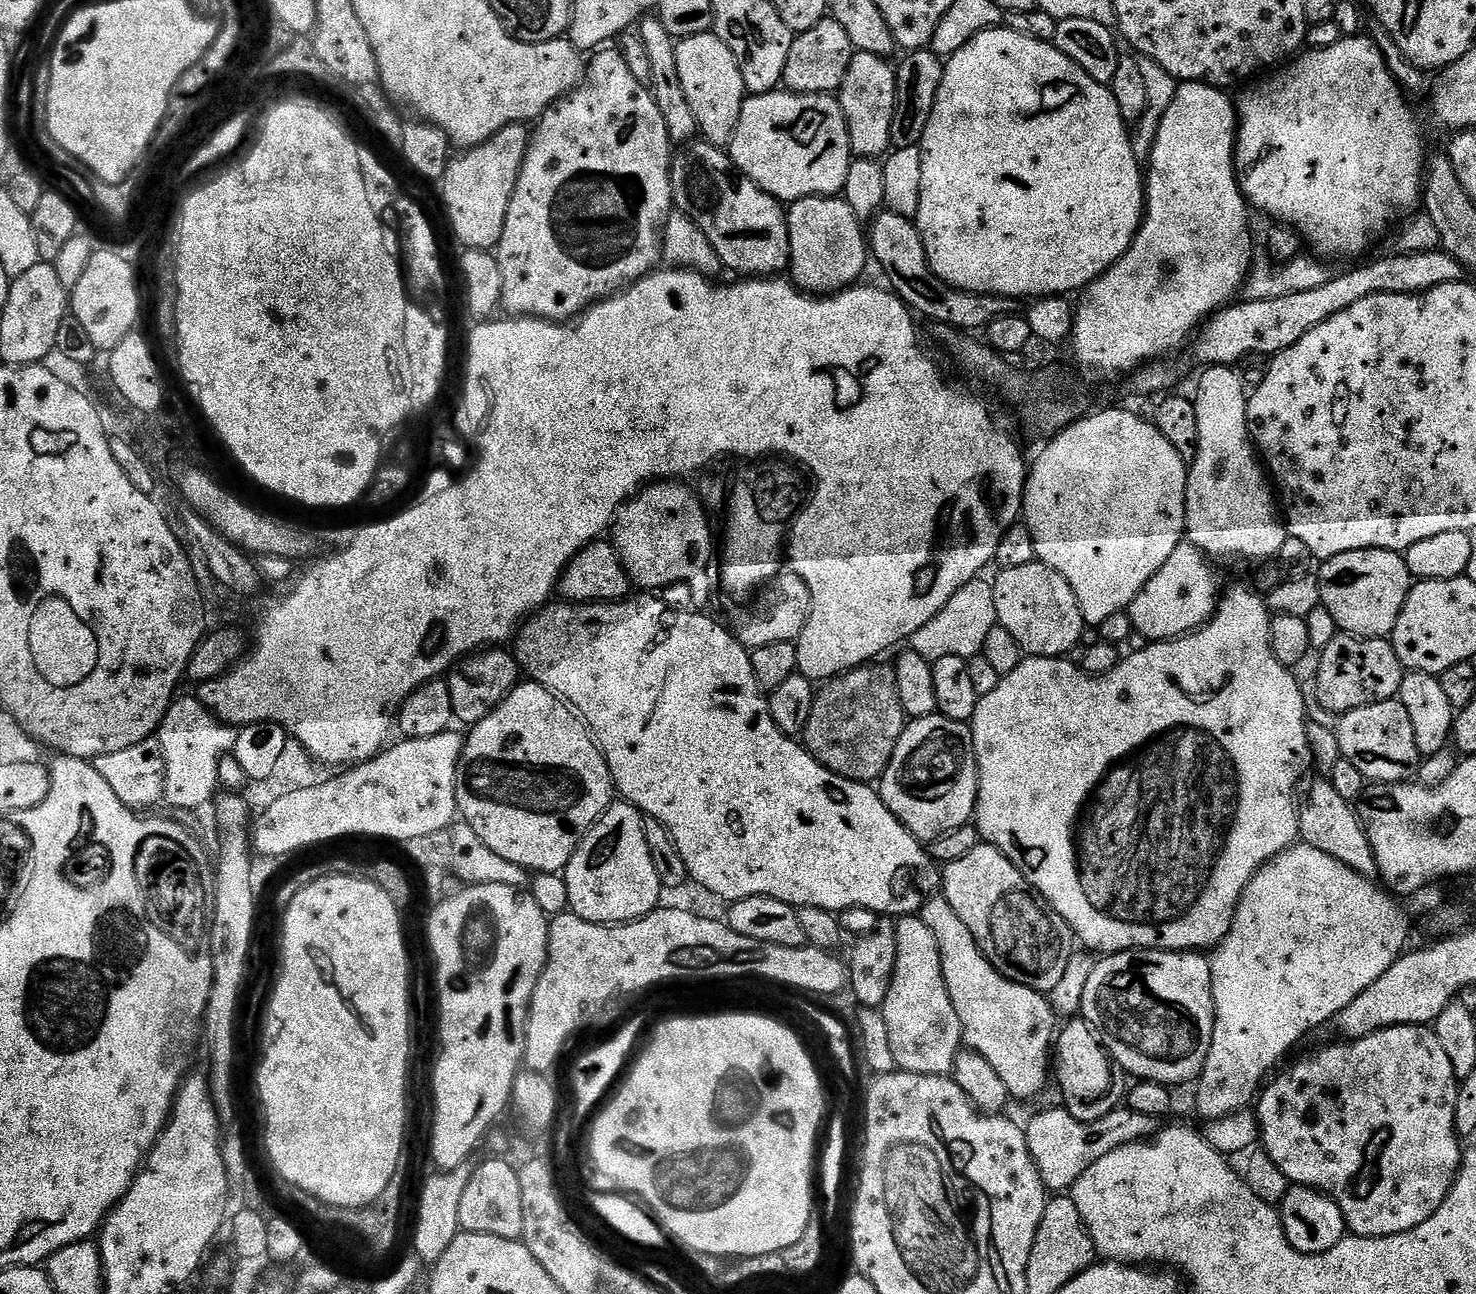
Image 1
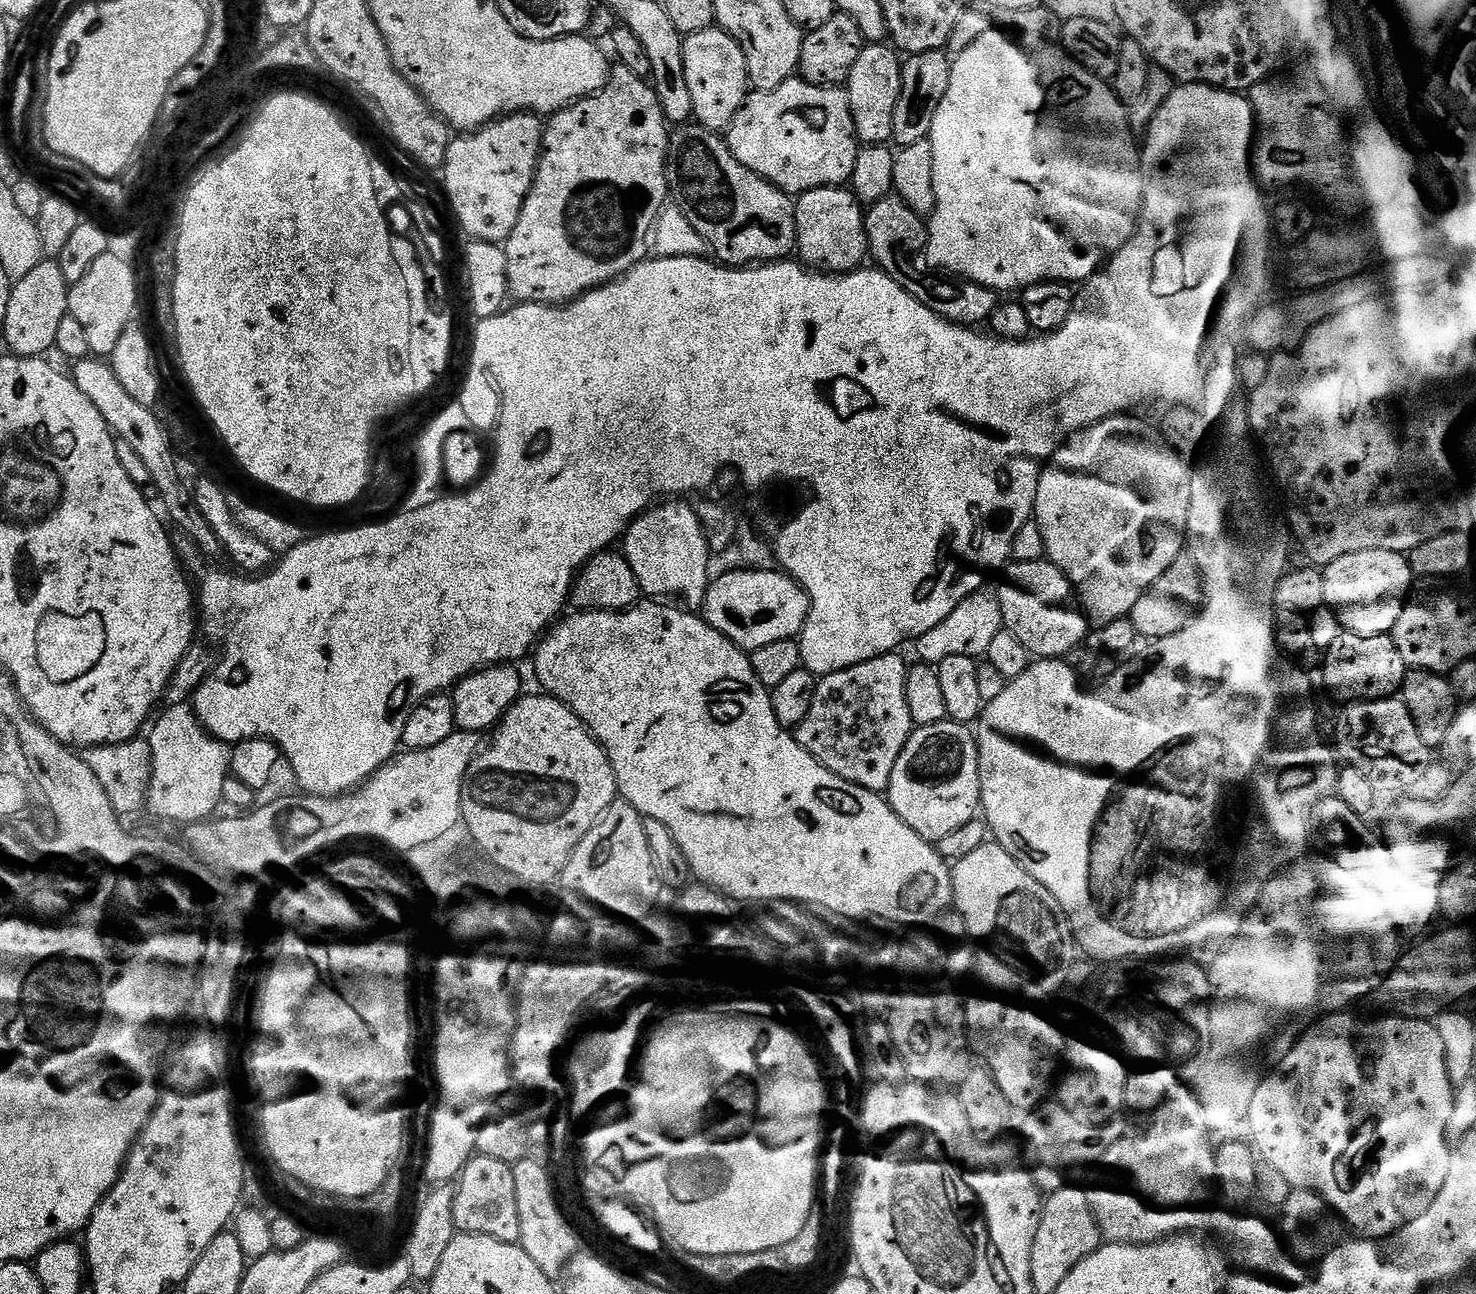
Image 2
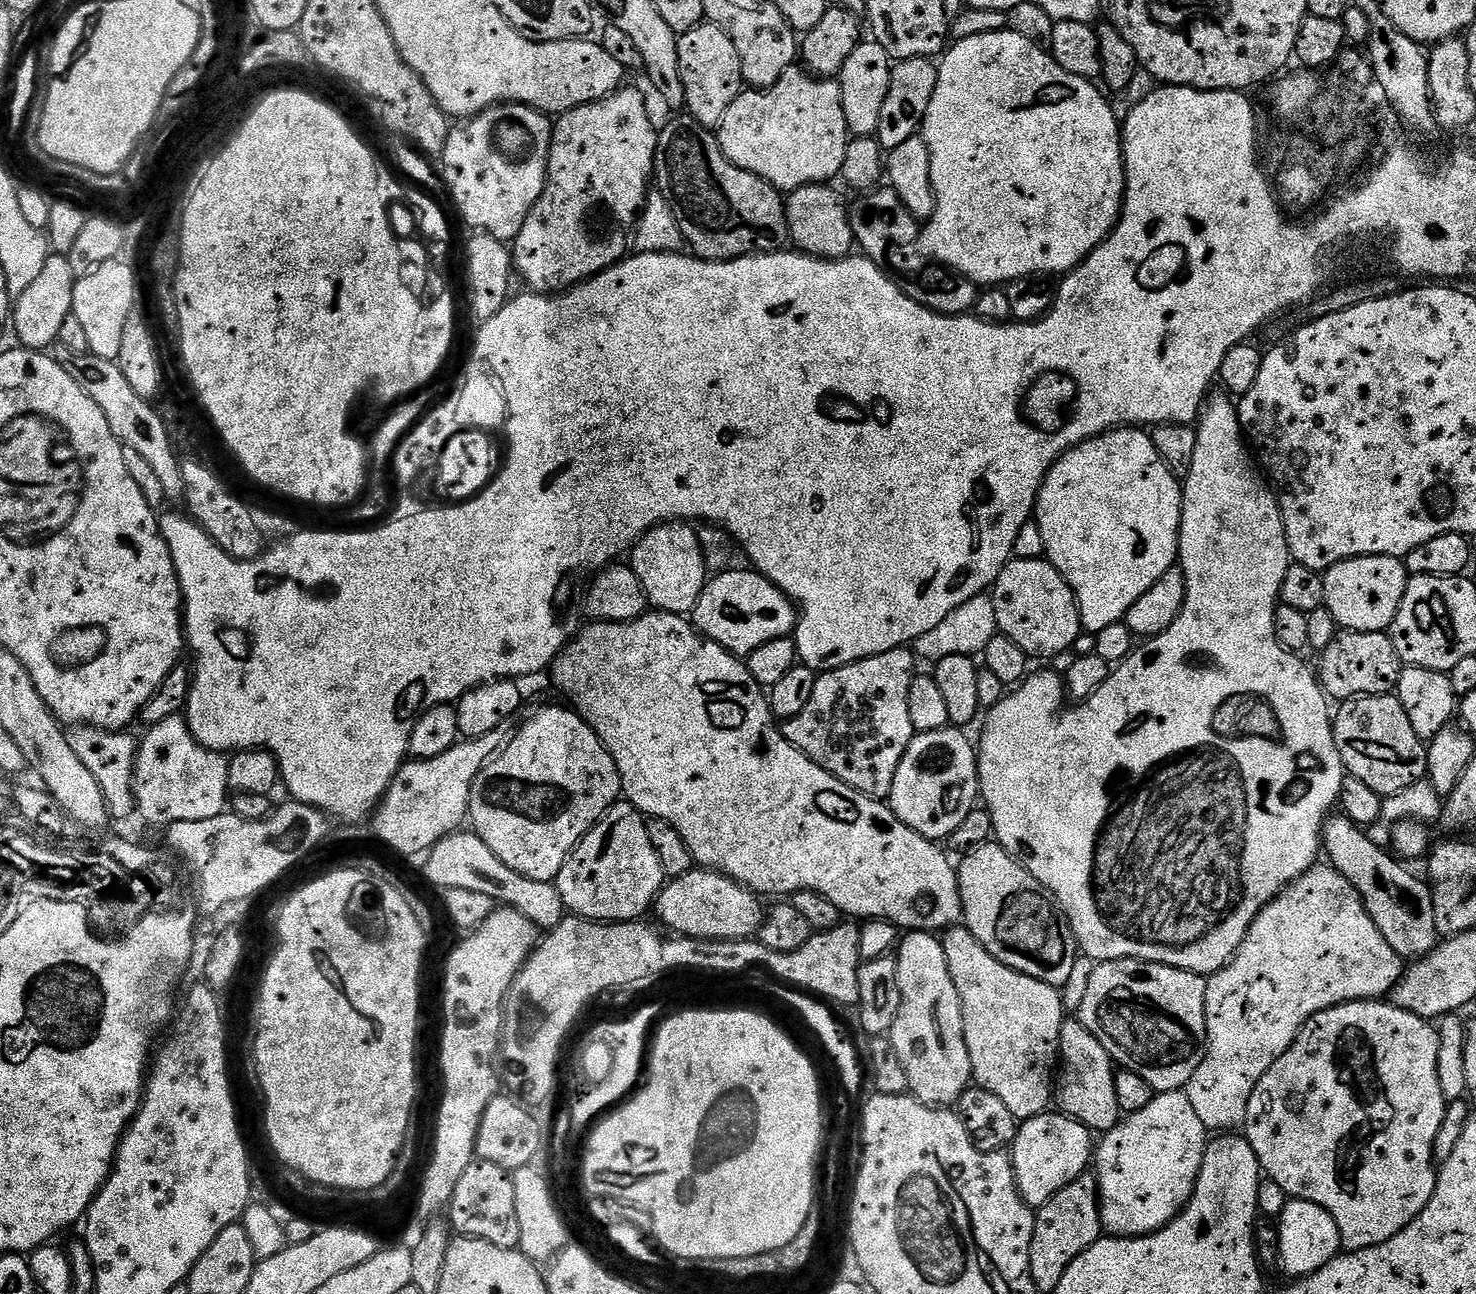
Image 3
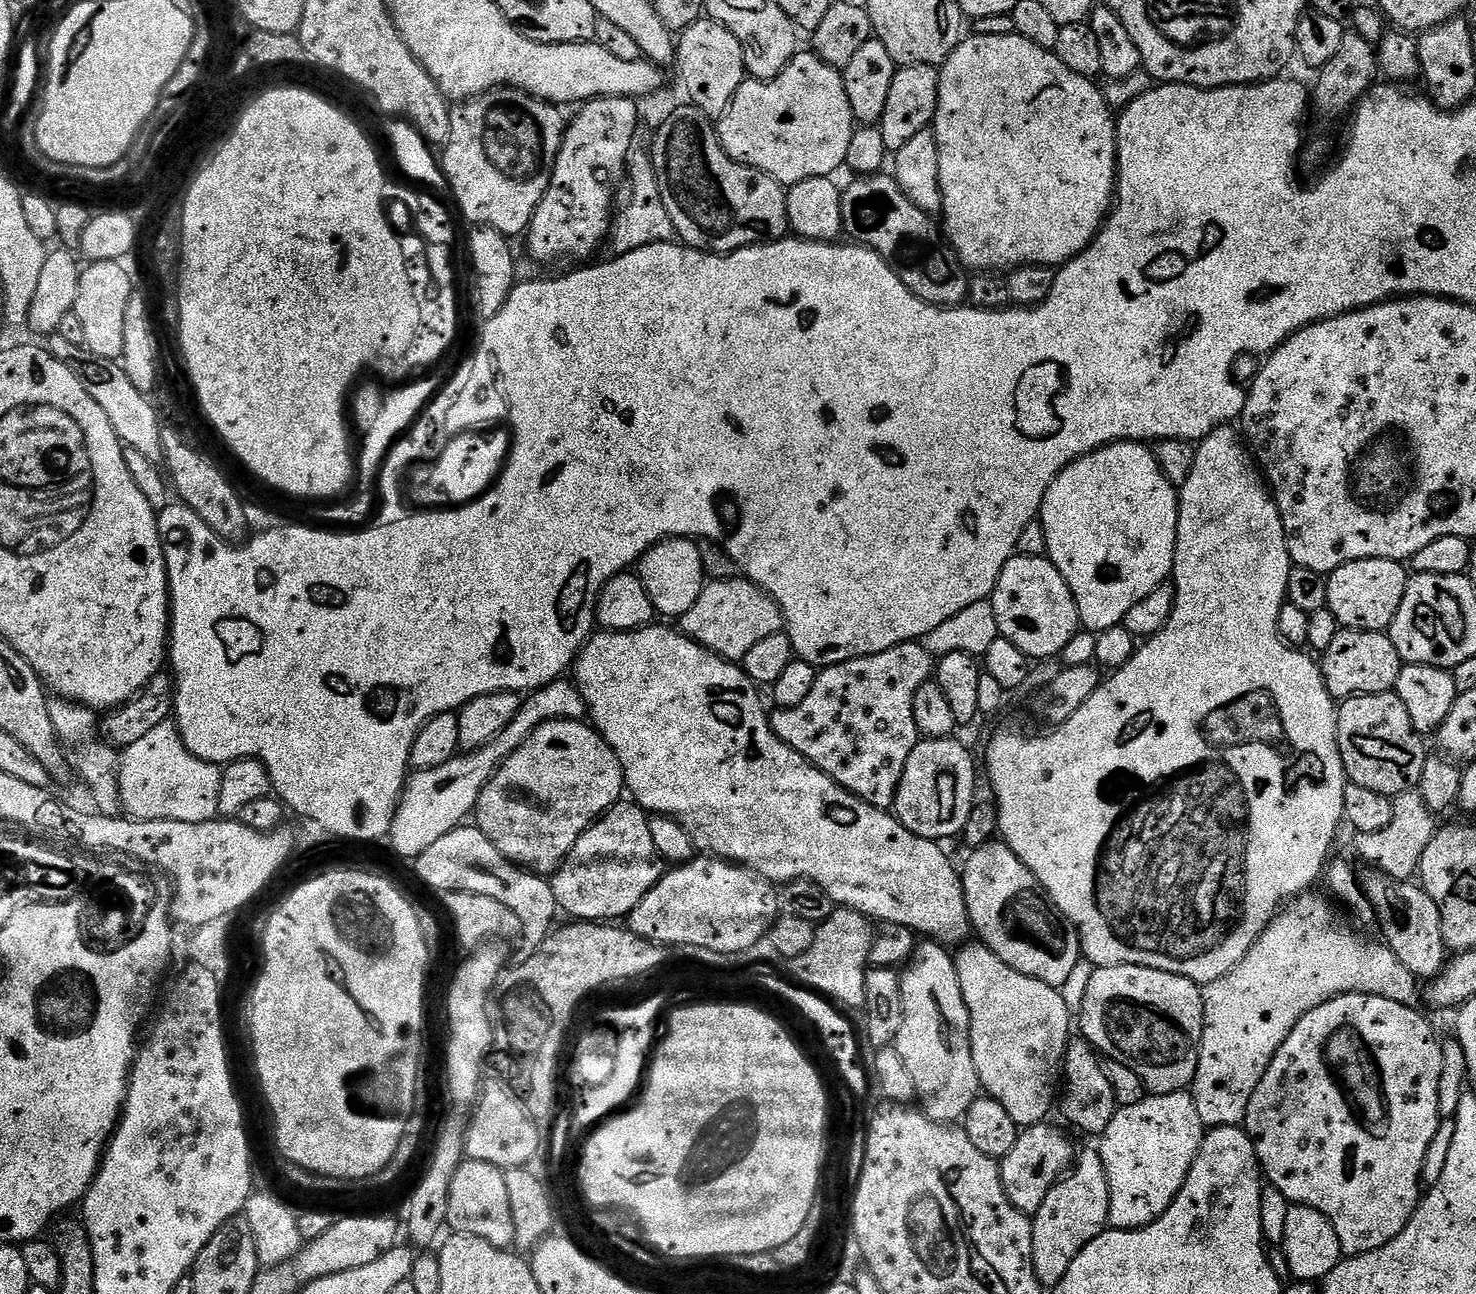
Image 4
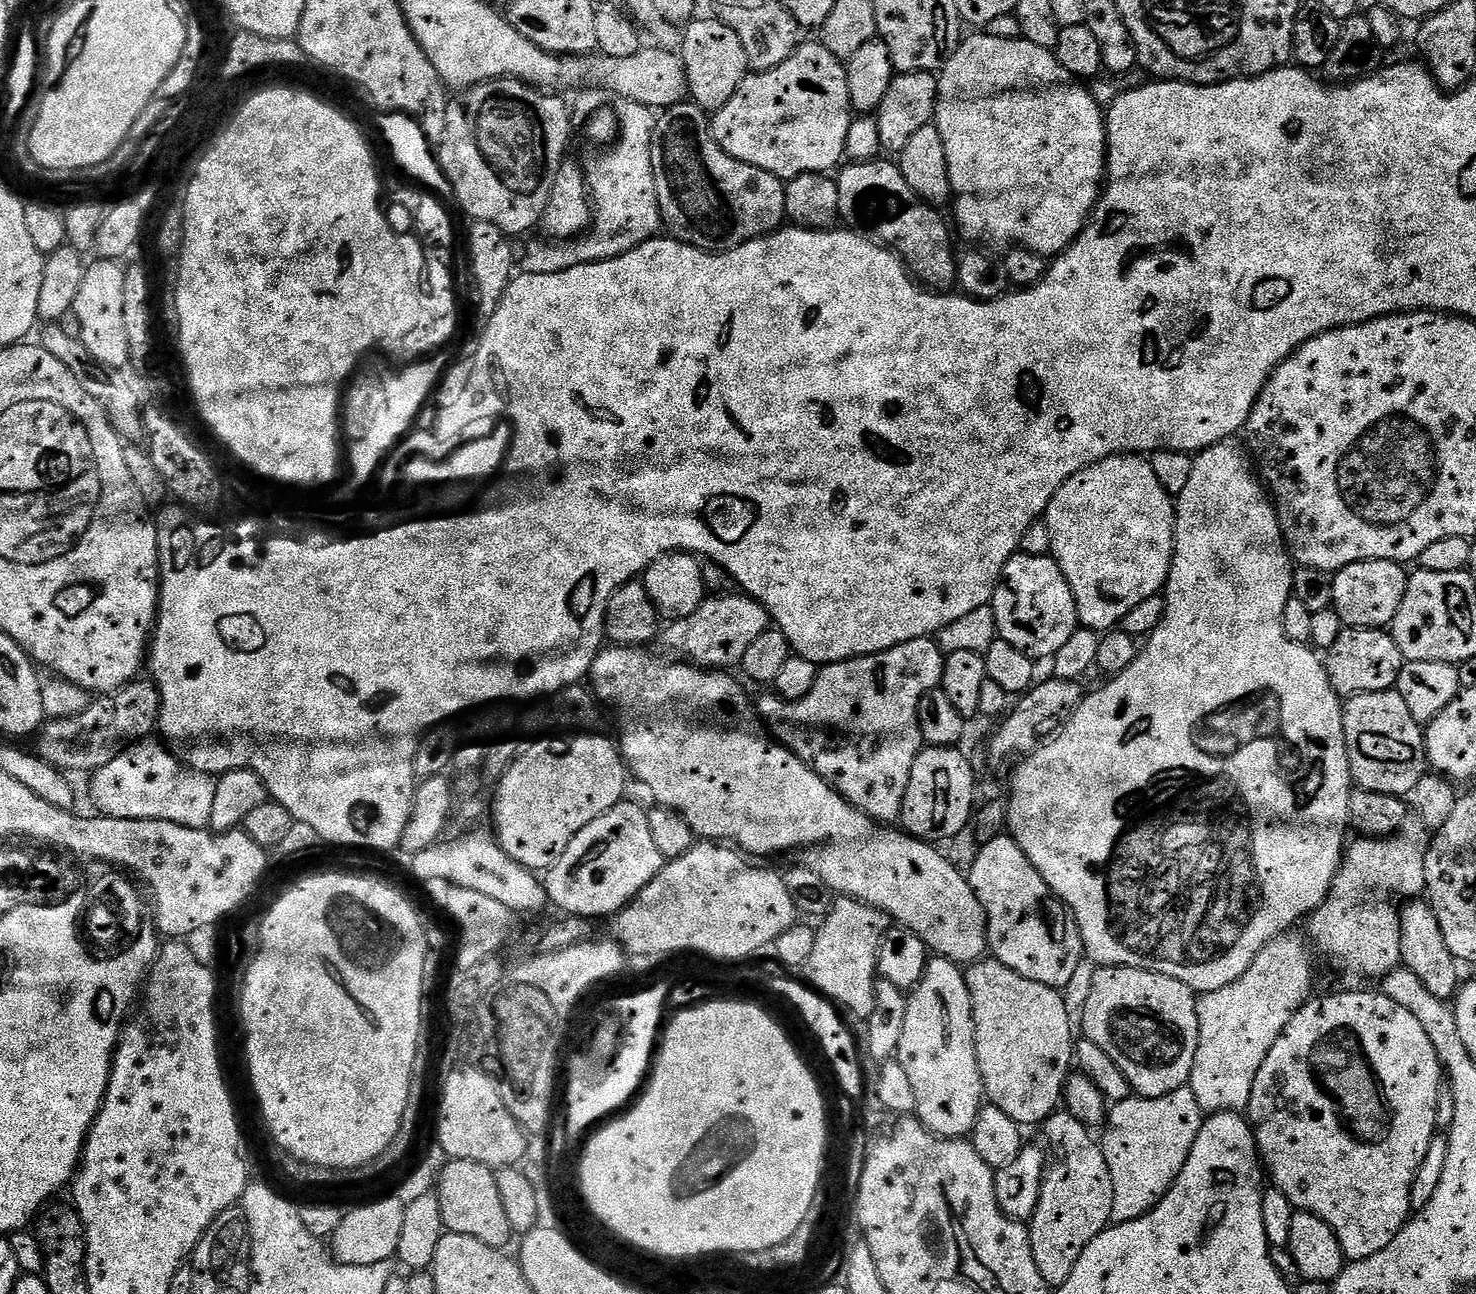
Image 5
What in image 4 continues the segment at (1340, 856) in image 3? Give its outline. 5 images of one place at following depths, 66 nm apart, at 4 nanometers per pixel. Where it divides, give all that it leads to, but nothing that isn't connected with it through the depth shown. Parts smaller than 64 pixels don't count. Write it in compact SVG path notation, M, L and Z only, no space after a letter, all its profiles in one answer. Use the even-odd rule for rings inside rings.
M1379 870L1369 871L1368 877L1363 877L1362 886L1365 895L1371 901L1375 915L1380 915L1384 926L1383 943L1421 981L1427 982L1444 969L1450 956L1450 949L1442 938L1442 918L1438 914L1438 906L1434 898L1416 882L1393 880Z

